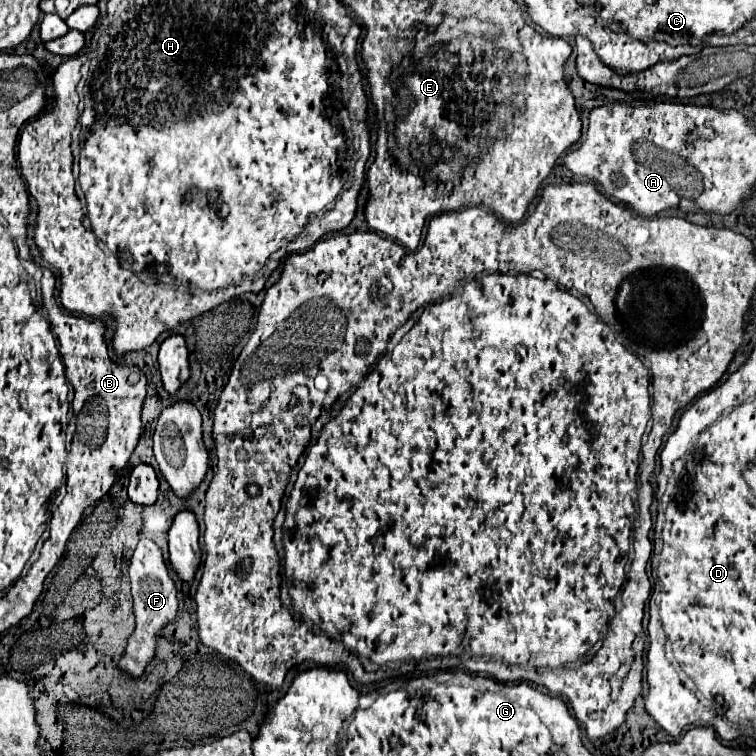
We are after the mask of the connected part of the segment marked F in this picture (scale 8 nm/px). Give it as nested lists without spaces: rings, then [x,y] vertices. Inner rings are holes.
[[[147,537],[139,539],[139,545],[133,553],[131,567],[129,567],[129,577],[131,577],[131,595],[133,595],[133,609],[137,617],[137,627],[133,635],[127,641],[127,649],[119,665],[133,675],[141,675],[149,663],[149,659],[155,653],[155,635],[165,627],[169,621],[175,619],[177,615],[177,589],[175,581],[169,575],[169,569],[163,559],[163,551],[159,545]]]

